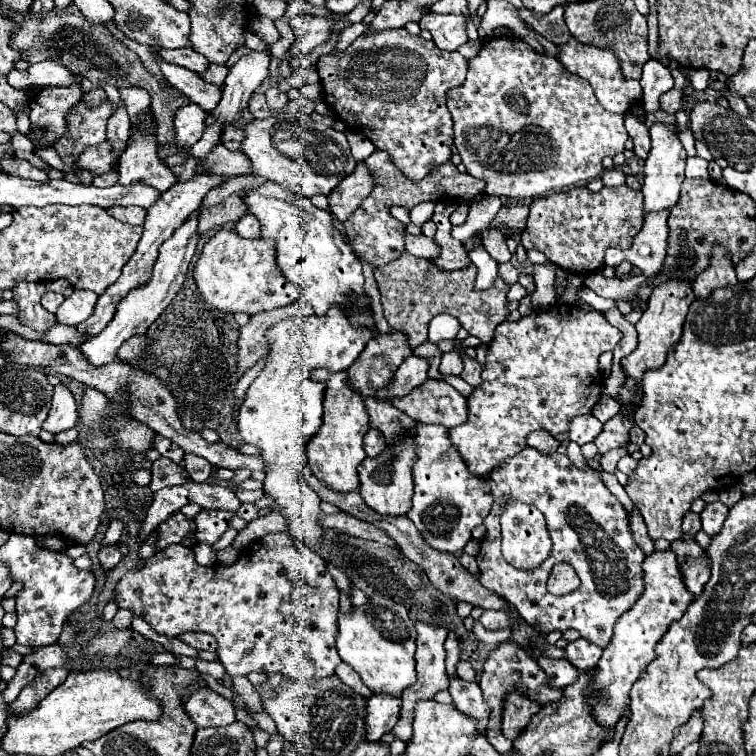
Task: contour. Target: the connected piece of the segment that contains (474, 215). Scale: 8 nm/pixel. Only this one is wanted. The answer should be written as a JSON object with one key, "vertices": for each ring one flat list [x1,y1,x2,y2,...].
{"vertices":[[482,194,482,196,478,196,478,198,474,198,472,204,470,204,470,214,468,214,466,222,460,224,460,226,452,226,452,232,450,232,450,234,452,234,456,240,466,242,466,240,472,238,474,234,484,232,486,228,490,228,490,224,492,224,492,220,494,220,494,216,498,214,500,206,502,206,502,204,500,204,500,198,494,198,494,196]]}

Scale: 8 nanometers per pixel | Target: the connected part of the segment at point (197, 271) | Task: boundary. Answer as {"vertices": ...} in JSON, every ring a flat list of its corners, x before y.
{"vertices":[[220,230,202,248,194,268,194,282,202,300,220,312,244,312,248,316,262,310,274,310,300,298,300,288,288,282,276,266,272,240,246,240,234,230]]}

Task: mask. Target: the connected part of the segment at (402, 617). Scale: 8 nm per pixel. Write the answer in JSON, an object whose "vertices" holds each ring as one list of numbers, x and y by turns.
{"vertices":[[372,596,368,604,352,608,350,614,338,614,338,636,336,648,340,658,350,664,372,690,372,694,390,694,398,698,404,688,414,684,414,650,416,632,414,622,402,604,392,602,386,596]]}

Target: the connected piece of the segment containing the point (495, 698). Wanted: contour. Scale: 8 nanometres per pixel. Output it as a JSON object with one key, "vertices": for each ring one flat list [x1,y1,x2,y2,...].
{"vertices":[[510,642,500,644,496,650,490,652,490,658,484,664,484,672,482,672,478,684,482,690,484,700,486,700,486,704,490,706,490,720,488,720,488,728,486,728,486,738,488,738,488,742,500,754,506,754,506,752,512,750,512,742,506,740,502,736,502,730,500,730,500,720,502,720,500,716,502,716,504,709,503,699,510,692,518,692,520,695,535,700,541,706,556,702,562,696,562,690,556,690,556,688,548,688,546,686,546,676,544,676,542,668,538,668,536,660,532,656,528,656,522,648,518,648,516,644,510,644]]}

